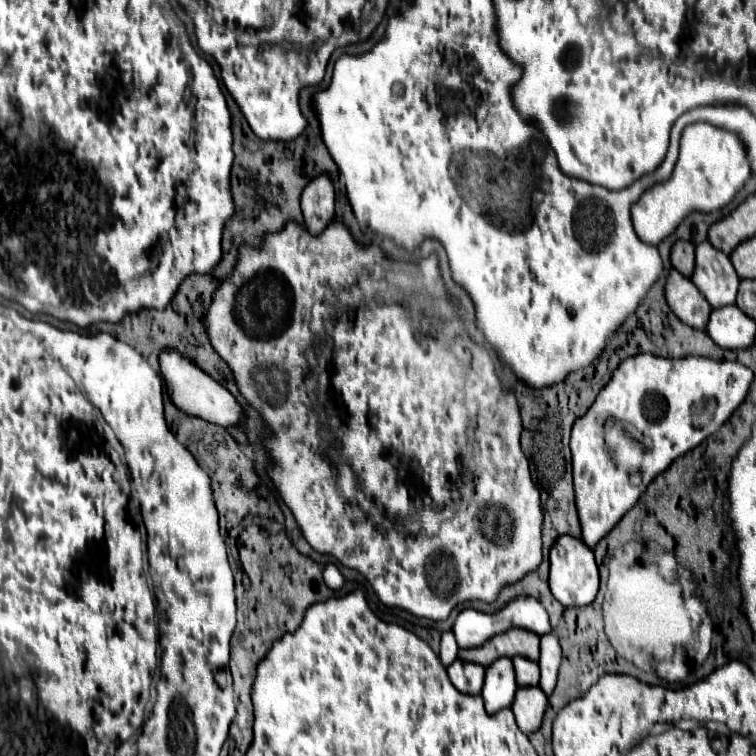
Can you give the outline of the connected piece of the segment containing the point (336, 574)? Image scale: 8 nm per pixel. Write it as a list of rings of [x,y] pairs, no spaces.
[[[326,564],[324,566],[324,582],[328,584],[328,588],[332,590],[340,590],[344,584],[344,576],[340,574],[340,570],[336,568],[336,564]]]

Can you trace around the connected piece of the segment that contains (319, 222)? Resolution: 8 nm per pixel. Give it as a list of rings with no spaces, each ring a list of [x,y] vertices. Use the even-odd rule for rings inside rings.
[[[328,174],[318,176],[312,180],[300,198],[304,224],[312,236],[318,236],[324,232],[324,228],[334,218],[334,188]]]

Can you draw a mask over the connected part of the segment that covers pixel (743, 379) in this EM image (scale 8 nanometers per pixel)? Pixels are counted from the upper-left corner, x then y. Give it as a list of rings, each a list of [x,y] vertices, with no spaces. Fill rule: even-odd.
[[[642,352],[636,356],[626,358],[612,380],[600,390],[594,404],[588,408],[584,416],[580,416],[572,426],[570,436],[570,450],[572,450],[572,474],[574,474],[574,492],[576,492],[576,508],[582,524],[582,540],[594,548],[620,520],[626,512],[634,508],[644,488],[656,478],[680,452],[688,452],[688,448],[696,448],[704,442],[712,432],[716,432],[732,412],[744,402],[754,372],[732,360],[712,360],[704,356],[684,356],[684,358],[660,358],[650,352]],[[608,418],[618,418],[630,424],[632,436],[642,444],[640,454],[640,476],[634,478],[626,468],[618,468],[618,464],[608,456],[604,450],[604,424]]]

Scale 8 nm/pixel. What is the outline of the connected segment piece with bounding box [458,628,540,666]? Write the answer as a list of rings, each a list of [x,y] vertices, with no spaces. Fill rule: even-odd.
[[[510,628],[490,638],[486,644],[478,648],[466,648],[458,652],[460,660],[476,662],[482,666],[490,666],[500,656],[508,656],[508,658],[524,656],[536,662],[540,658],[540,636],[524,628]]]

